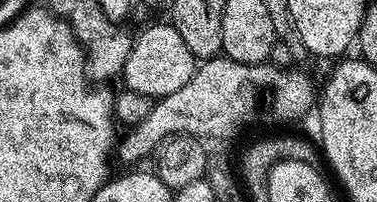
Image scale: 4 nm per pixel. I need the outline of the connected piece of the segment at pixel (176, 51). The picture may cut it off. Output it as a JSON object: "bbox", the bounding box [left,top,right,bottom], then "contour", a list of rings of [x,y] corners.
{"bbox":[120,22,197,100],"contour":[[[165,22],[148,27],[138,38],[136,36],[133,39],[128,60],[125,61],[120,76],[127,89],[157,100],[188,84],[197,70],[197,63],[177,28],[172,23]]]}

